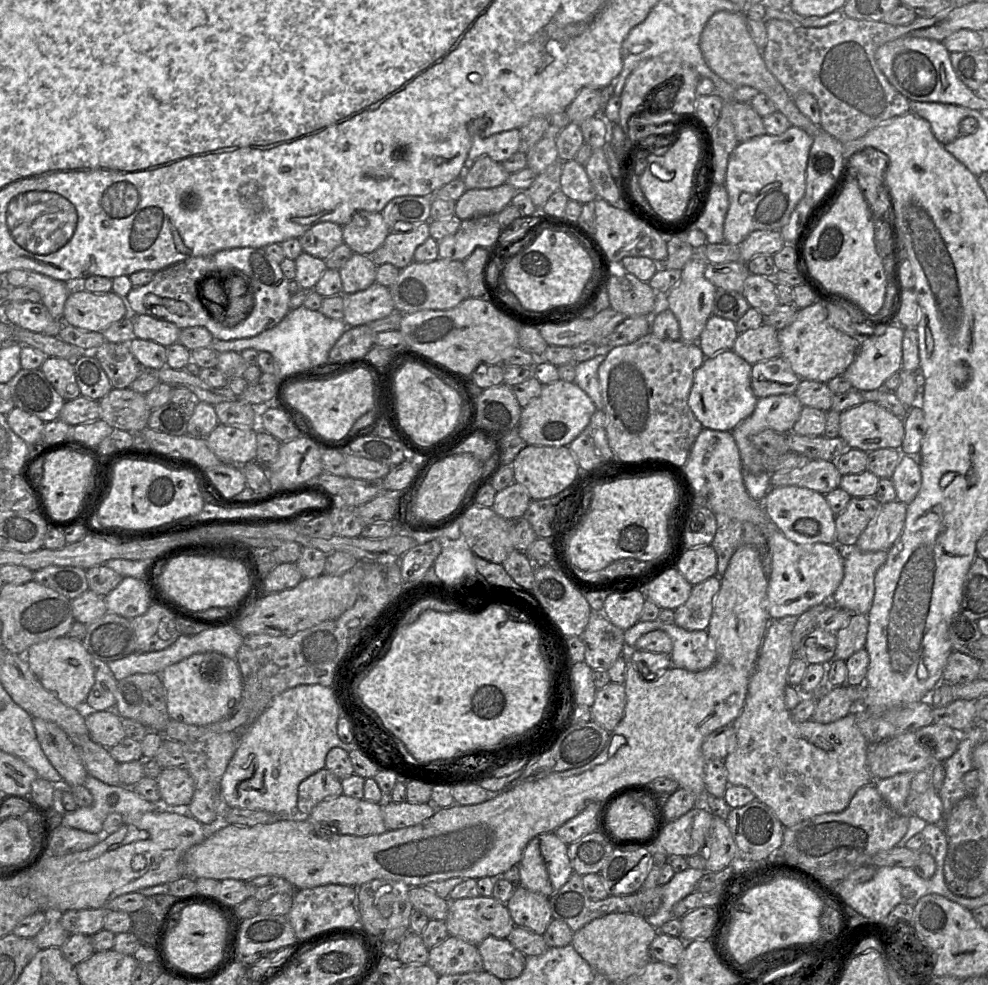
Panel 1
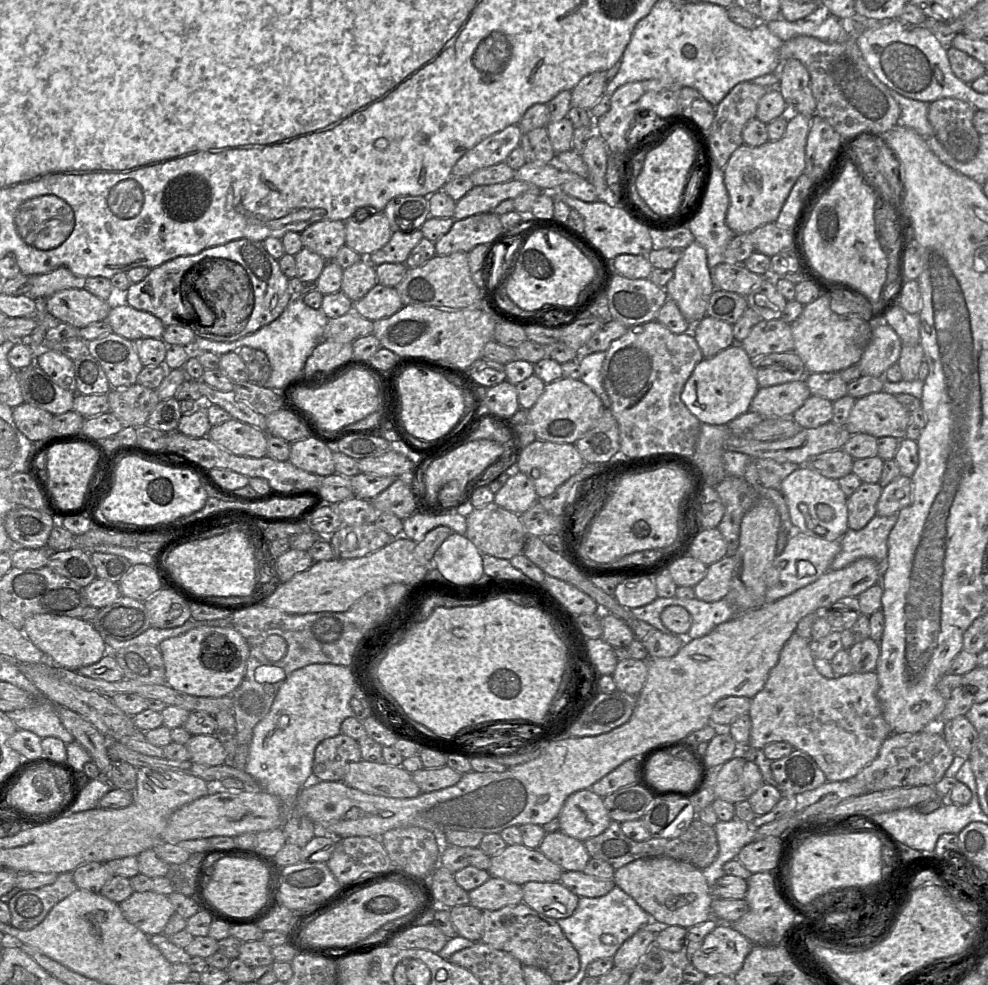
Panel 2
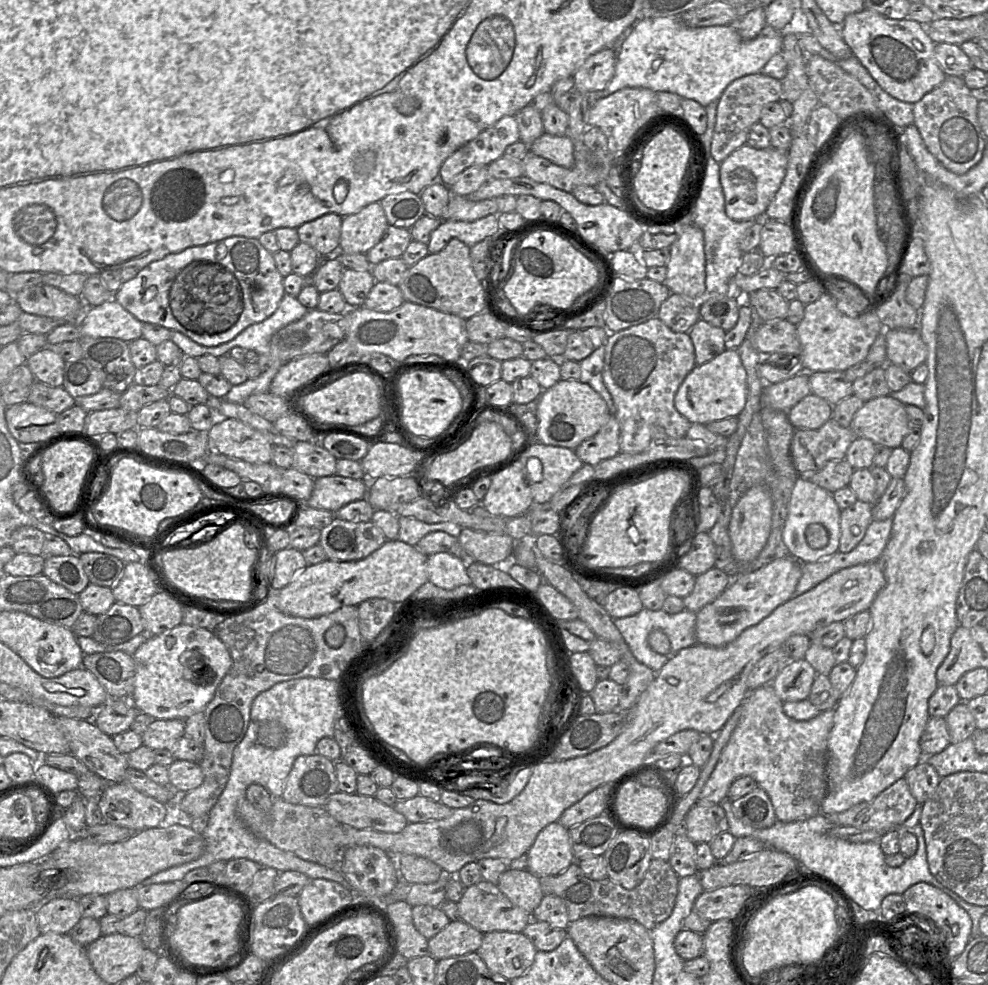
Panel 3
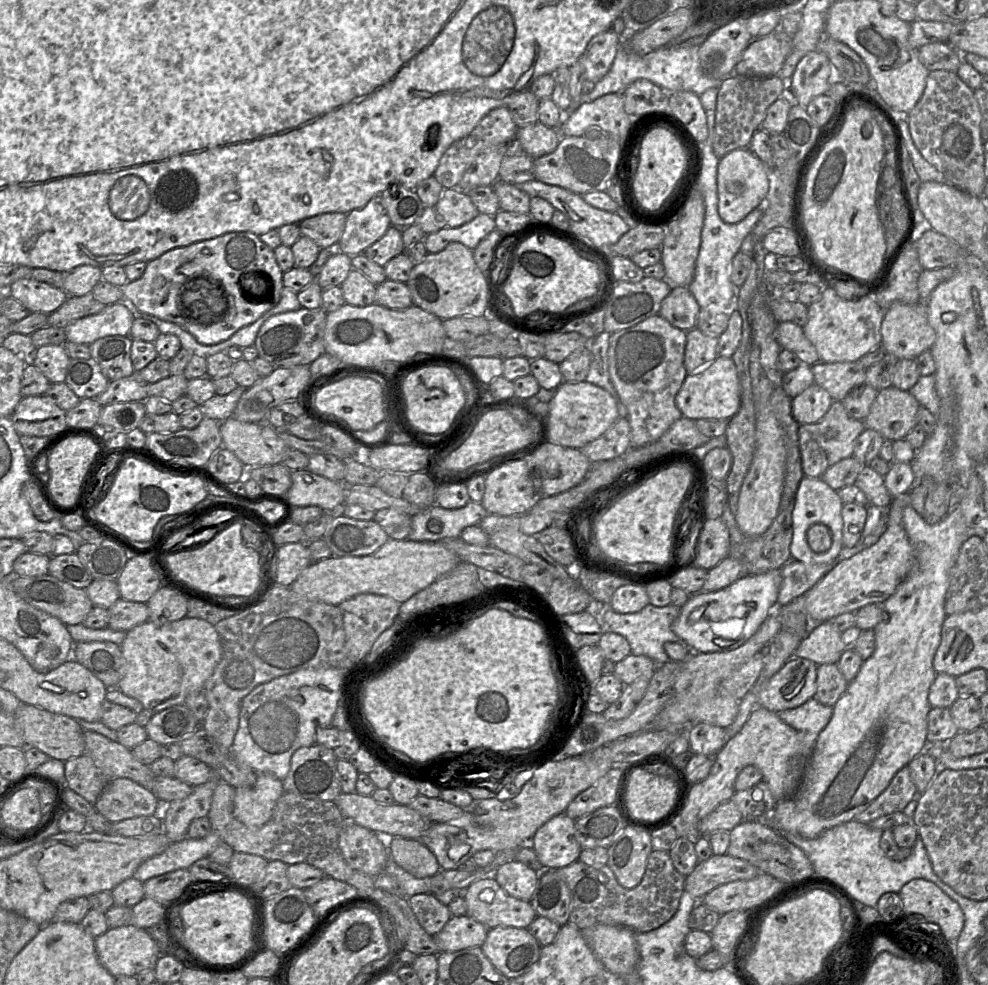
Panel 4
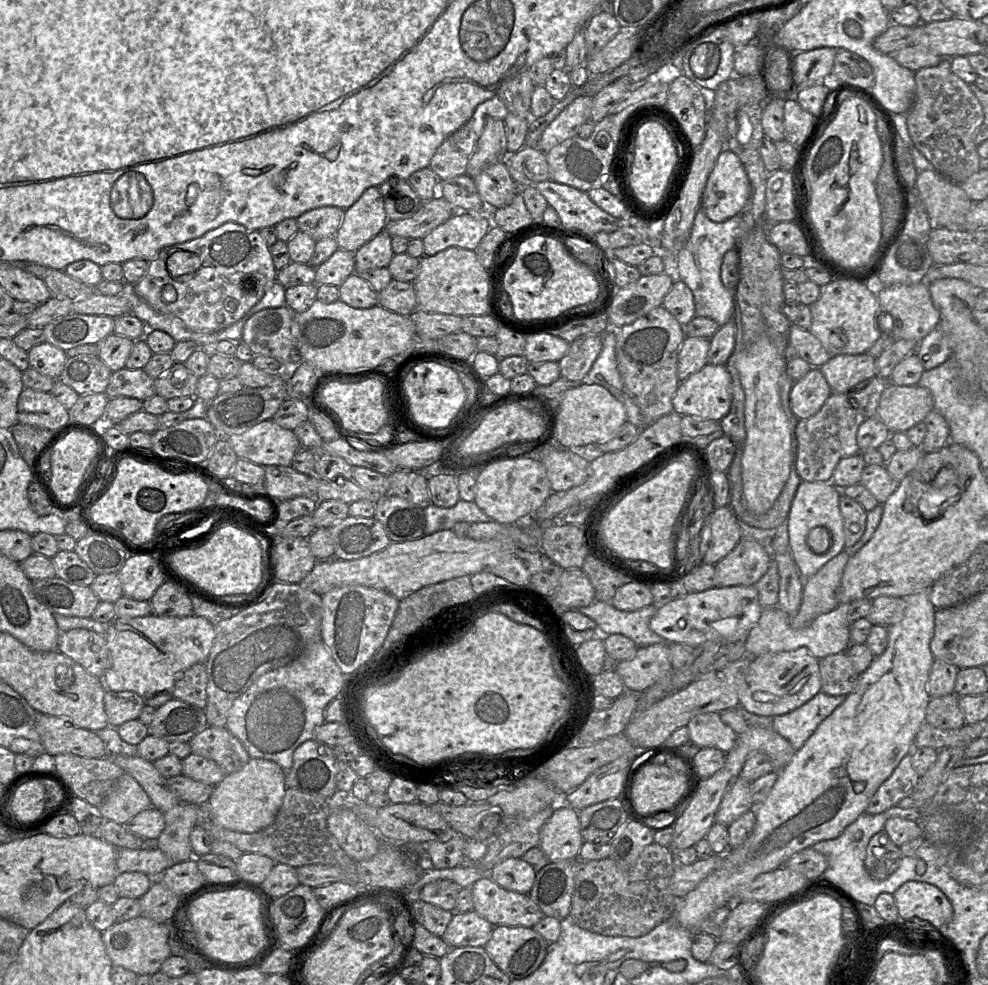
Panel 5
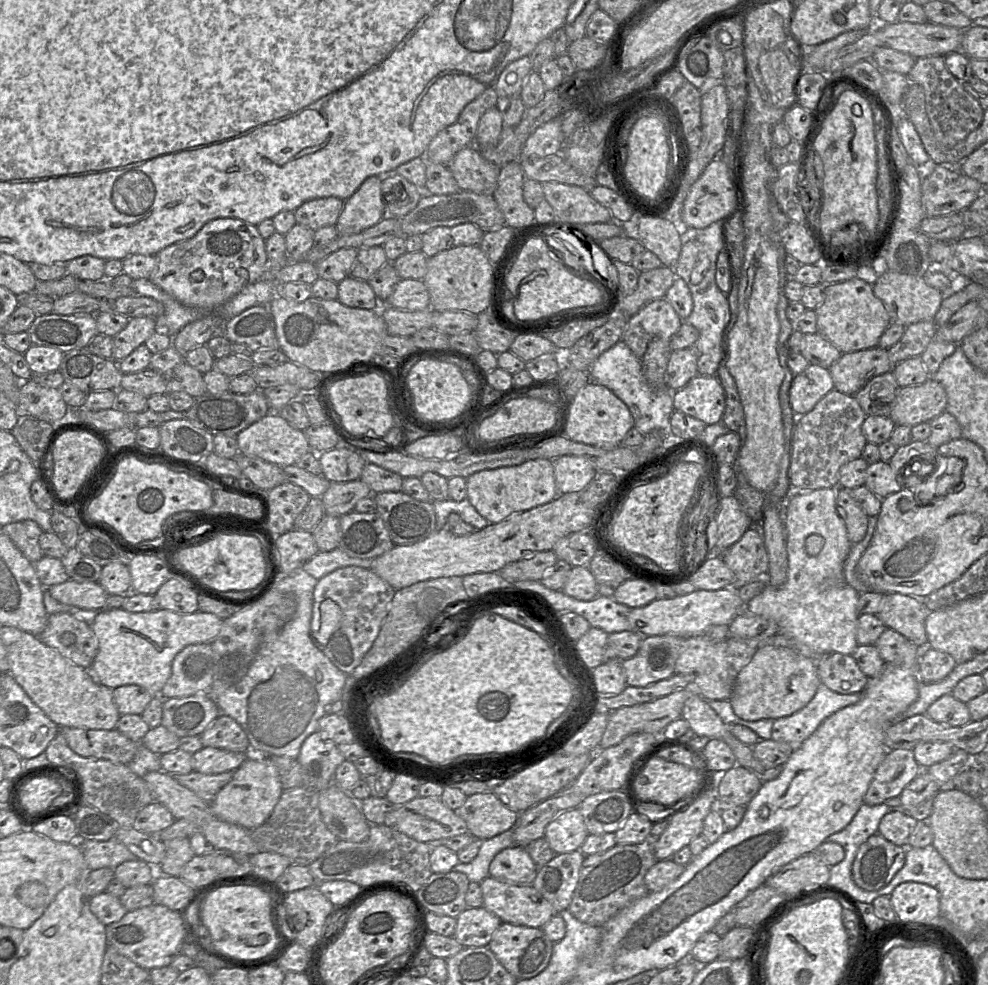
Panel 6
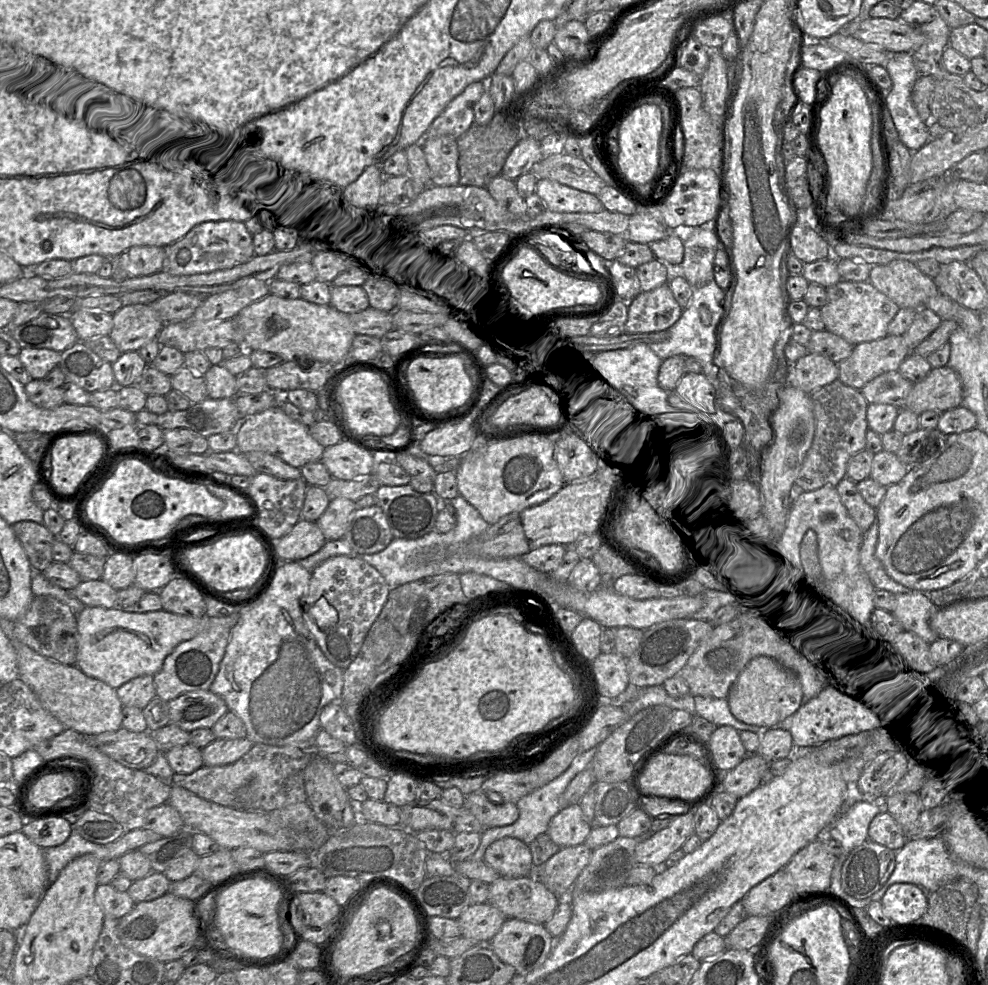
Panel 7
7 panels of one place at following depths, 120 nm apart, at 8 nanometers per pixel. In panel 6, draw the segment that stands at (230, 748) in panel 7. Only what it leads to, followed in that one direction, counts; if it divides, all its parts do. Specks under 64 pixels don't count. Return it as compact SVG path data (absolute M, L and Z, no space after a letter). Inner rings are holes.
M203 747L192 756L193 771L219 774L237 770L248 758L247 752L233 752L214 747Z

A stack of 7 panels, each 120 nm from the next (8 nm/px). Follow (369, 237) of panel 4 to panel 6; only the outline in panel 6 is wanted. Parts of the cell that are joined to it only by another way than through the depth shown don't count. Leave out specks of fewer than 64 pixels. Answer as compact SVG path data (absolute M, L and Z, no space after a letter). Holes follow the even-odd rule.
M370 176L345 200L335 225L339 235L360 233L385 217L381 183L382 177Z

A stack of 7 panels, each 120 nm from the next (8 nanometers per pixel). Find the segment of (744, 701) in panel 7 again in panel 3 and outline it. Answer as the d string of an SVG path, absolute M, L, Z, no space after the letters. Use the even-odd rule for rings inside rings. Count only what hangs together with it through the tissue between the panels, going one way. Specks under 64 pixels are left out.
M805 659L789 661L771 684L783 702L801 701L808 698L816 675Z

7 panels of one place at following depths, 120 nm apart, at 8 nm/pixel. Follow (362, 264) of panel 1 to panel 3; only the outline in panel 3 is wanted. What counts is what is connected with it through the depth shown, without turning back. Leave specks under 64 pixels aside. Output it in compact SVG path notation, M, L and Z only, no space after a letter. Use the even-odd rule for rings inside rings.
M344 269L338 290L348 309L362 307L376 280L372 271Z

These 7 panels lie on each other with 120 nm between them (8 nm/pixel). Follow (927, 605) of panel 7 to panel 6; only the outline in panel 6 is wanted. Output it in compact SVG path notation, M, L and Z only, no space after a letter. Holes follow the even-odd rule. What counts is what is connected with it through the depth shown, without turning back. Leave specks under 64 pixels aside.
M884 594L877 616L887 628L897 631L920 648L928 647L925 620L928 610L917 597Z

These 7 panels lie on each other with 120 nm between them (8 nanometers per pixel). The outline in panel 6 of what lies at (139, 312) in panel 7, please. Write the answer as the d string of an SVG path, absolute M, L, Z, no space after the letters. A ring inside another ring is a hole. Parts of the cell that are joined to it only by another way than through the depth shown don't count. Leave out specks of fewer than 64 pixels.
M153 317L130 318L127 326L113 337L113 357L116 362L122 361L137 347L145 344L148 338L158 330L158 321Z

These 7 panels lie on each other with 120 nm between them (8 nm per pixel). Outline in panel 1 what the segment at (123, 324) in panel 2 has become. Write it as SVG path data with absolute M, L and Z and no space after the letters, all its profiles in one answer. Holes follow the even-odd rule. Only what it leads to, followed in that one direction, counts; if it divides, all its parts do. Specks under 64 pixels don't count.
M131 314L135 338L150 340L164 347L178 342L181 329L168 321L148 315Z

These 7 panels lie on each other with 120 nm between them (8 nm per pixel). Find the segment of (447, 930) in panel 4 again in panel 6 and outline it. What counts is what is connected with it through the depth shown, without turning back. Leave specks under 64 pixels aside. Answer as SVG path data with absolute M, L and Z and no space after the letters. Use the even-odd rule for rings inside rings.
M468 907L456 917L453 937L467 947L488 946L502 924L498 916L485 907Z

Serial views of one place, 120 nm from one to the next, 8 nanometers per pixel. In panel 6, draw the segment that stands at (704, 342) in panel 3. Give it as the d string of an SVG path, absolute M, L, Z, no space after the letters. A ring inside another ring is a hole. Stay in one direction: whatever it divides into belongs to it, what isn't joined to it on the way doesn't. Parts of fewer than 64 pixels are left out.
M693 347L672 351L666 370L666 385L671 391L683 388L698 375L697 361L700 354Z

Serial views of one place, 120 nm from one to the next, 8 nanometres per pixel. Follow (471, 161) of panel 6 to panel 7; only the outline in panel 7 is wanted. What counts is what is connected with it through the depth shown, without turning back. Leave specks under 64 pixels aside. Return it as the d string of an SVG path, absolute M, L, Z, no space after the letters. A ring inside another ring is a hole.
M425 135L420 143L430 168L431 184L438 186L459 185L460 176L458 170L458 146L456 137L440 136L436 138L426 138Z

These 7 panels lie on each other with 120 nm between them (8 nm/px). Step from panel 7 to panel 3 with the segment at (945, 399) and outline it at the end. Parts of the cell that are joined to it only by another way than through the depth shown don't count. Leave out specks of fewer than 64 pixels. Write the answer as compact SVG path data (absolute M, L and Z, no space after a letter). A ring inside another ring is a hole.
M890 394L872 398L866 401L855 413L849 428L854 432L856 437L870 439L875 444L881 444L891 449L900 447L911 425L905 406Z

